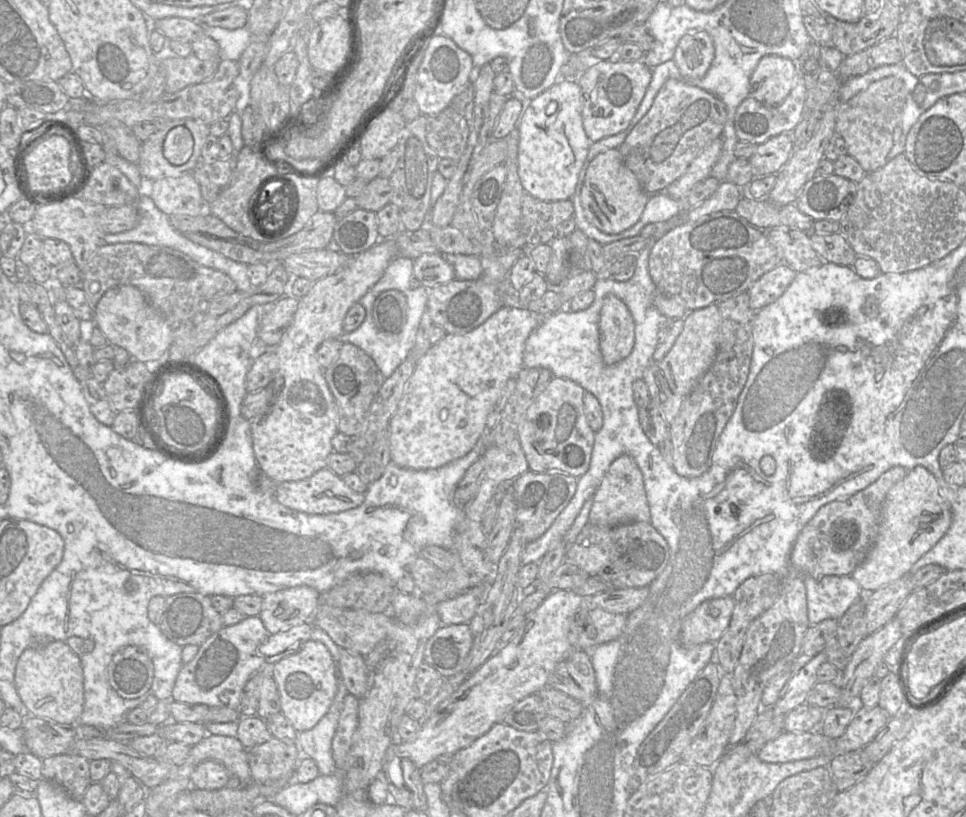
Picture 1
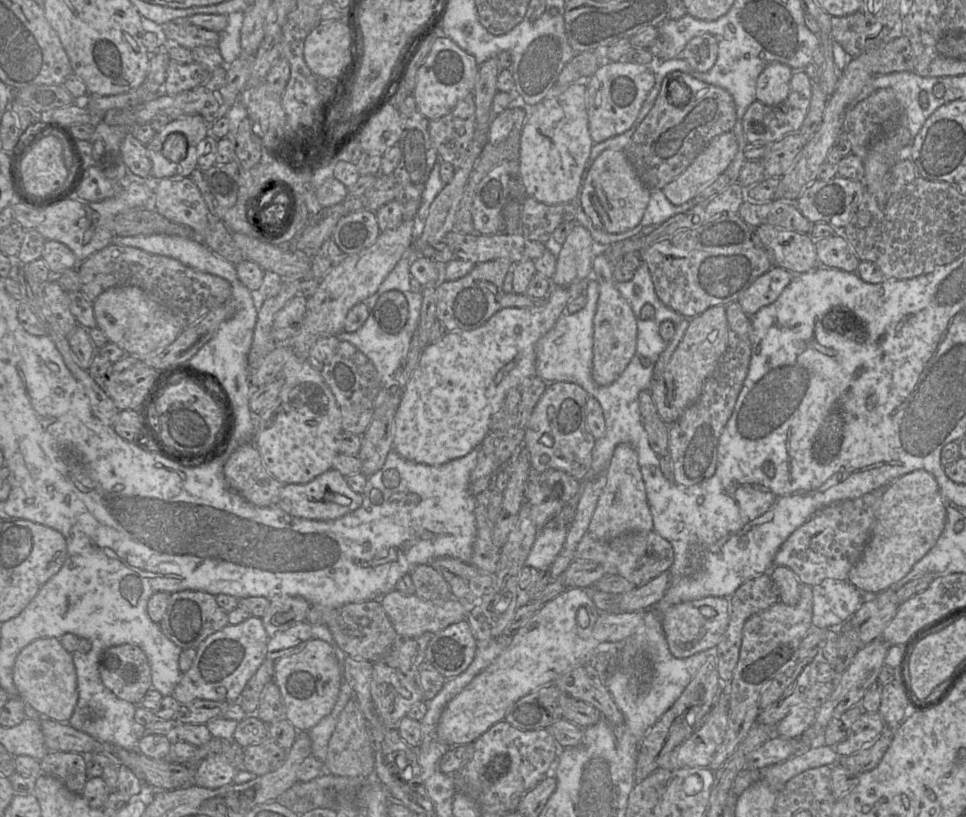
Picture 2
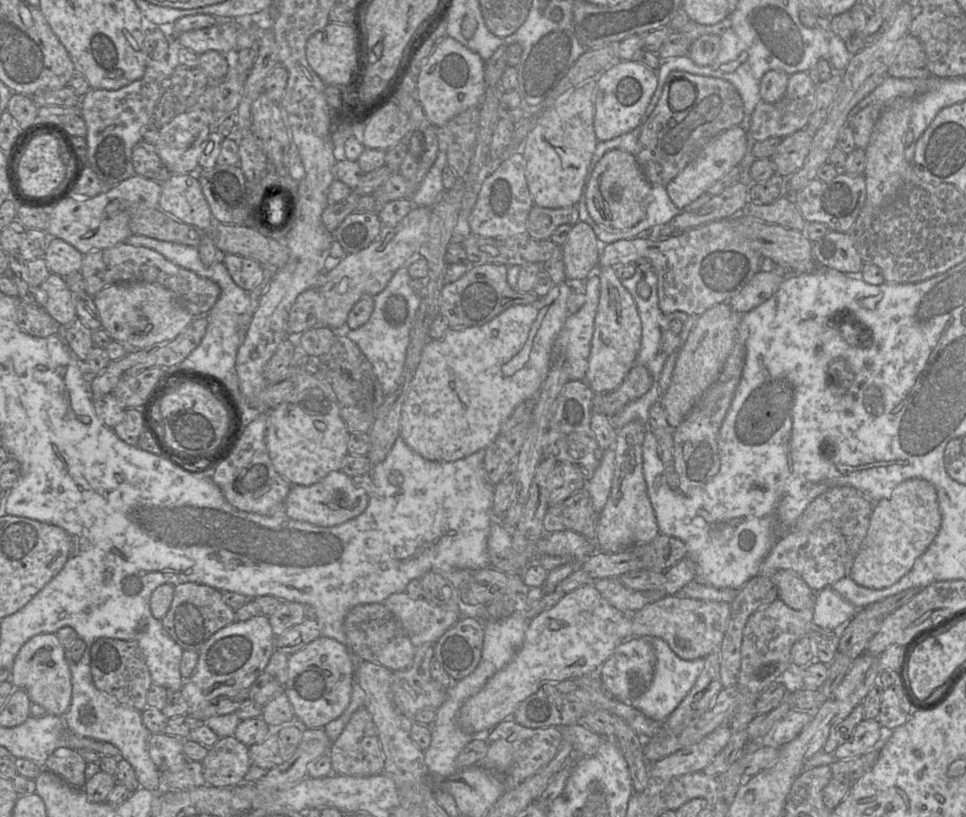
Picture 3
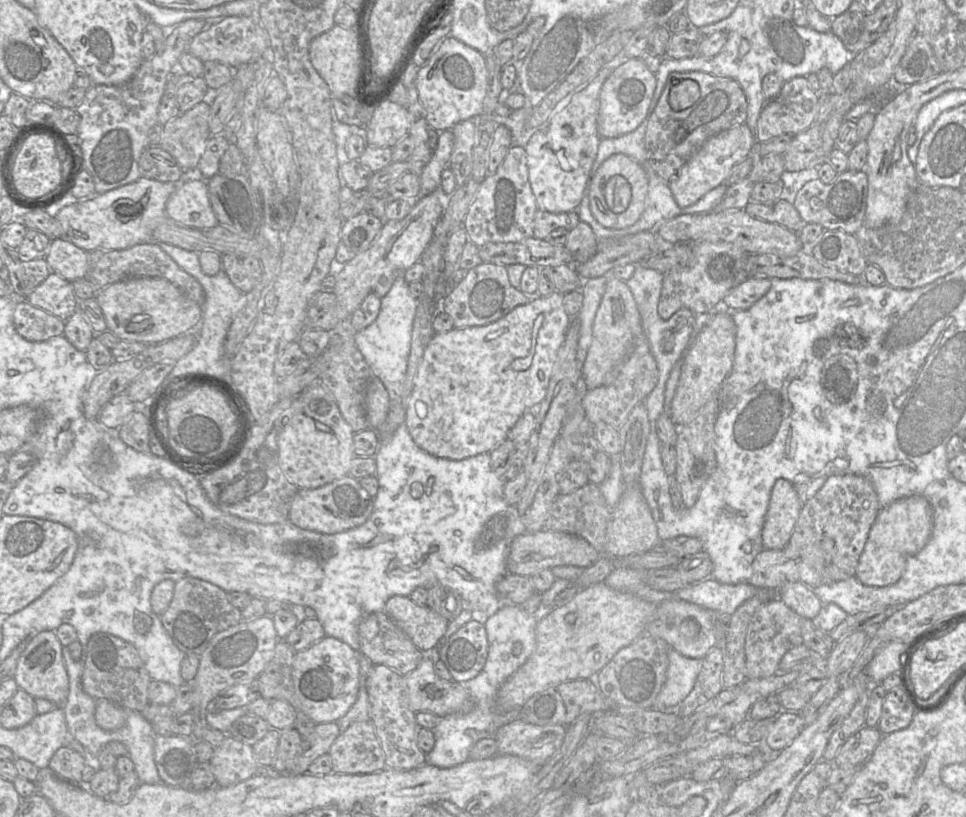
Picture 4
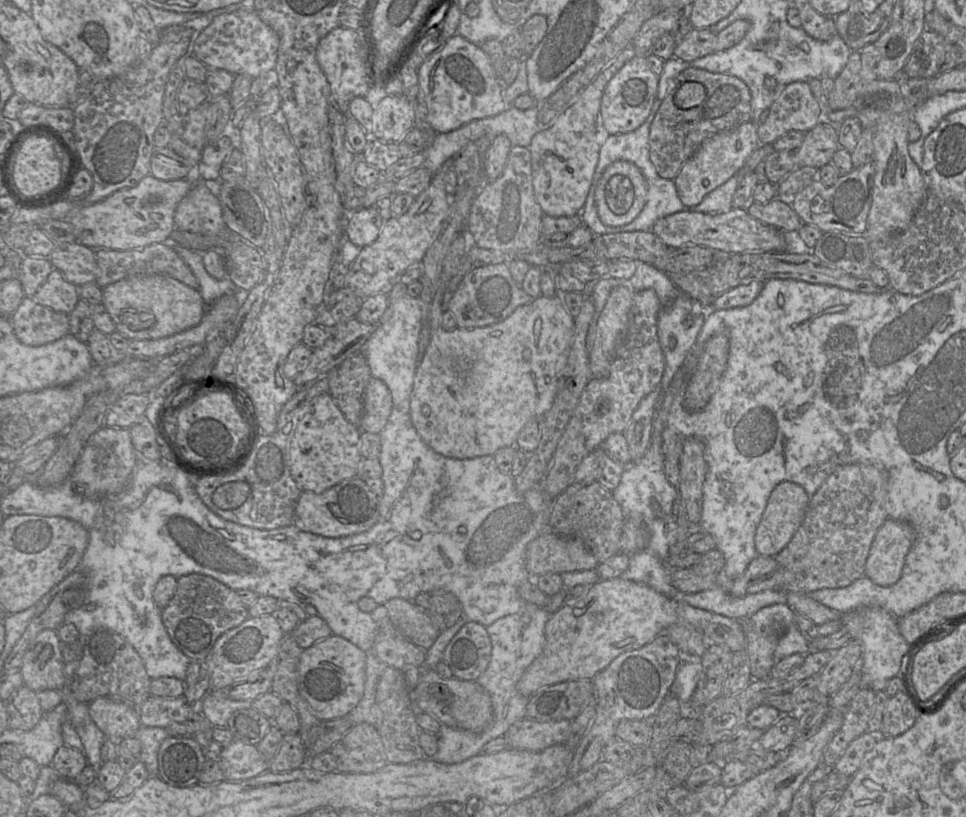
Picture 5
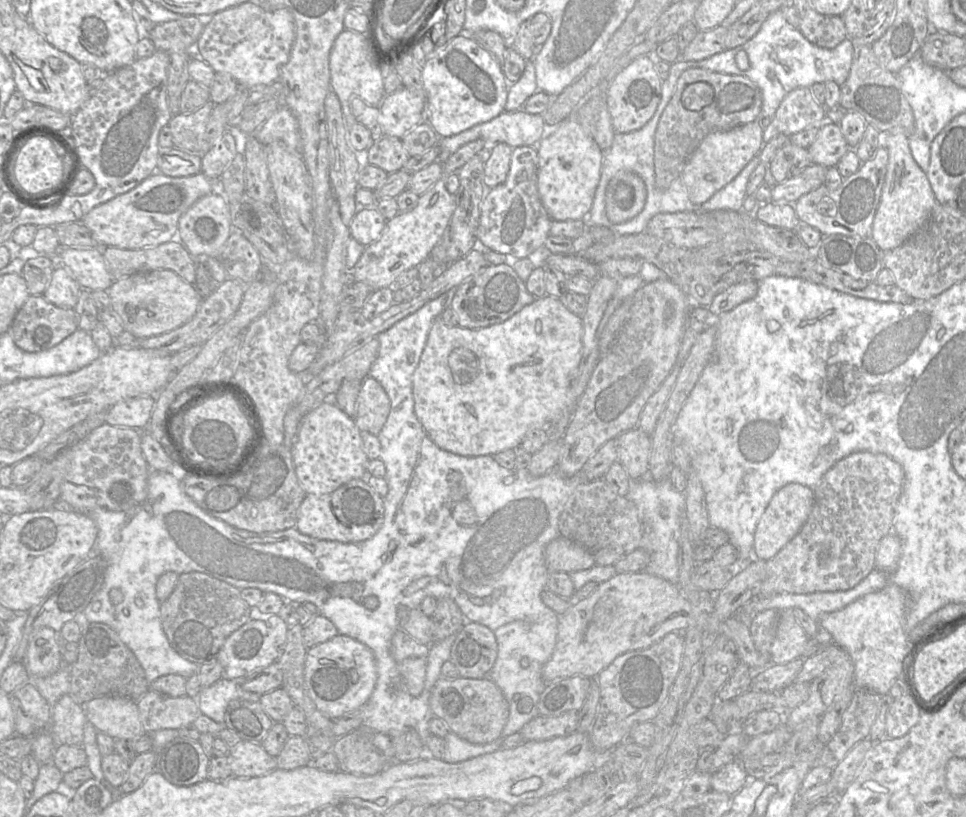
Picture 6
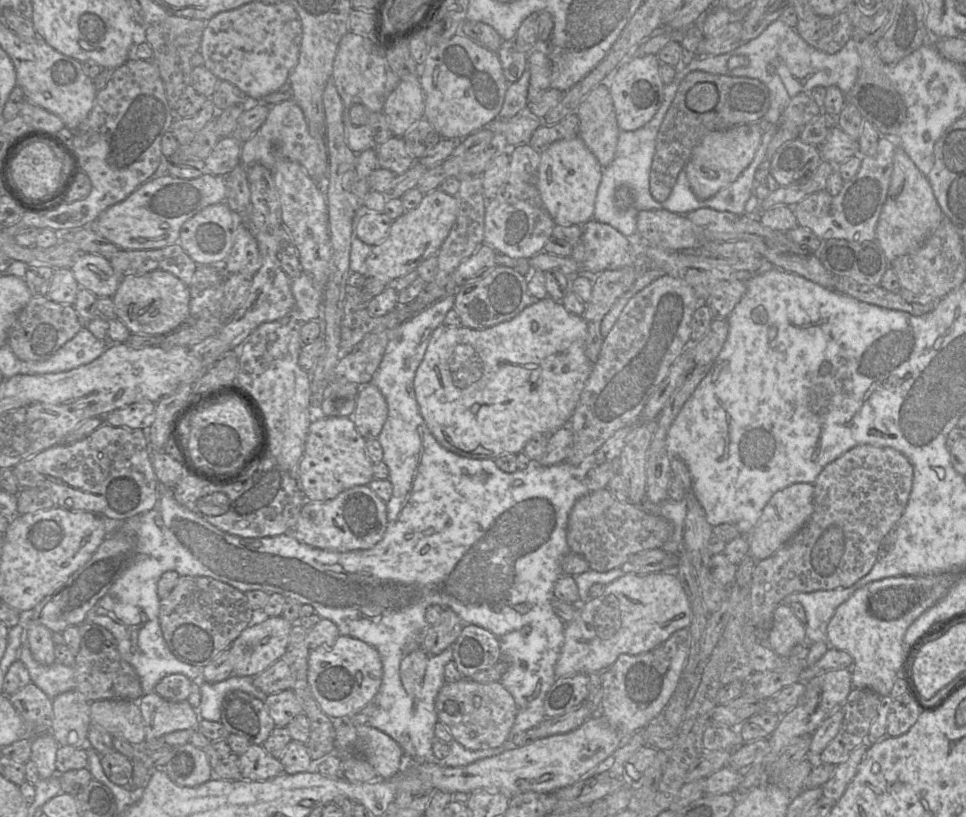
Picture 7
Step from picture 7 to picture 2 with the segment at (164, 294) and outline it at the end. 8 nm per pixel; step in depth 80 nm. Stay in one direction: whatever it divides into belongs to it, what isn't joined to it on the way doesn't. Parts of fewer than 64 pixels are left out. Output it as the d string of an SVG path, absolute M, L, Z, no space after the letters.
M117 286L93 301L97 327L108 341L132 356L153 357L169 346L185 328L181 318L137 286Z

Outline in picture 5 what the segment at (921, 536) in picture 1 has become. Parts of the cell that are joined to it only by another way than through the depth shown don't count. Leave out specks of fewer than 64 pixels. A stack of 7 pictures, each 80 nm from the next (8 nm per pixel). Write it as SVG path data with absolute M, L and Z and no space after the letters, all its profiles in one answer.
M888 518L878 529L865 566L865 576L880 586L891 586L901 577L905 558L916 538L907 522Z

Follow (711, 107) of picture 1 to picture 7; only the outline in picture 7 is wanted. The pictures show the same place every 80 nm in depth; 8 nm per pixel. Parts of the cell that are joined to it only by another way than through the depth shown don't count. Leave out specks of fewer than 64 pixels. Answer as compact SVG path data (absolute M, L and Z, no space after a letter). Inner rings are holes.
M699 70L687 74L679 84L656 138L656 149L650 170L650 192L653 198L658 202L668 199L680 171L688 163L694 148L707 134L738 125L758 123L769 107L769 90L758 79L711 74ZM700 82L714 83L719 92L717 105L705 113L695 112L686 105L687 92Z

